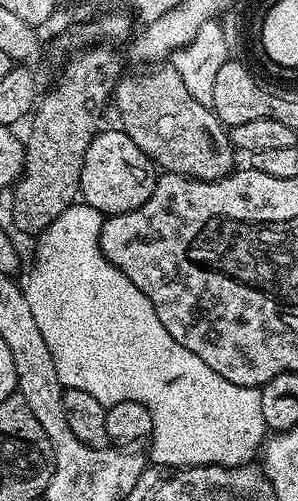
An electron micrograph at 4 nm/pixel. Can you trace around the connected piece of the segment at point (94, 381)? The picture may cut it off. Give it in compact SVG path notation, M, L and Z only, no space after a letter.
M71 203L46 230L39 232L36 264L28 275L28 283L23 284L26 301L30 301L30 313L34 313L34 322L50 348L50 357L54 357L58 381L66 389L77 387L90 393L90 397L98 397L105 409L122 401L144 403L152 414L150 459L161 469L176 459L175 453L168 451L168 443L172 442L180 446L184 467L239 467L247 464L251 460L248 458L261 448L266 437L260 388L226 381L226 377L214 373L202 357L190 353L186 345L170 337L166 325L158 321L158 313L146 293L142 293L142 289L138 289L138 285L134 285L134 281L130 281L130 277L126 277L126 273L117 269L102 253L100 234L104 221L105 216L88 203Z

